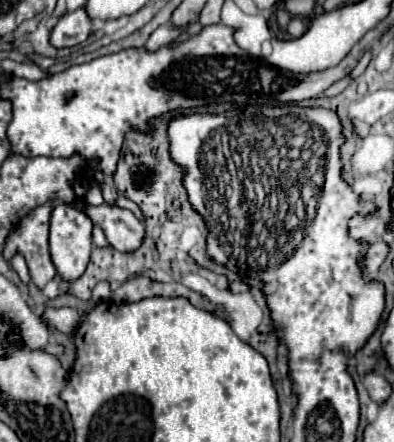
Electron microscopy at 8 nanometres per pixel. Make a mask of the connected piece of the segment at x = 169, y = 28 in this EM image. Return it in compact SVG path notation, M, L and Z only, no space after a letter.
M171 24L160 25L152 35L150 39L146 41L146 51L158 51L162 45L170 43L174 37L178 37L185 29L178 29Z

